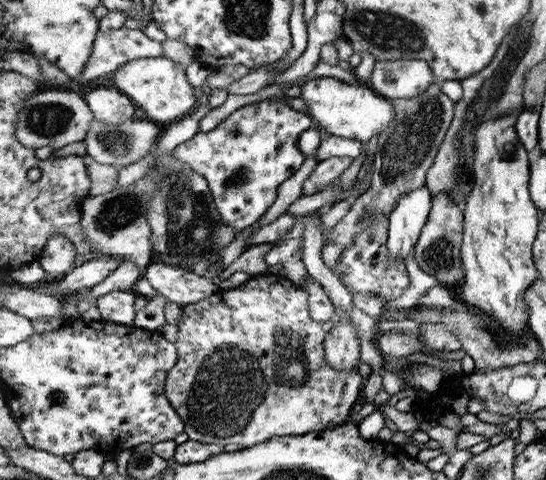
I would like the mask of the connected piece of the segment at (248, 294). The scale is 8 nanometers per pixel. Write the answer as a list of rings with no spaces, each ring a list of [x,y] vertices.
[[[254,275],[247,282],[234,290],[221,288],[220,291],[206,301],[197,301],[188,305],[182,305],[180,320],[178,320],[178,334],[175,346],[177,347],[177,362],[168,372],[167,395],[168,402],[176,410],[180,419],[184,422],[184,431],[192,441],[216,445],[242,445],[244,448],[256,446],[270,441],[272,438],[282,436],[295,436],[310,434],[311,432],[334,429],[351,418],[353,406],[361,401],[362,384],[359,370],[337,370],[330,367],[326,358],[324,341],[326,335],[340,323],[337,317],[330,319],[328,323],[320,323],[311,316],[309,308],[310,297],[304,288],[294,285],[286,276]]]

